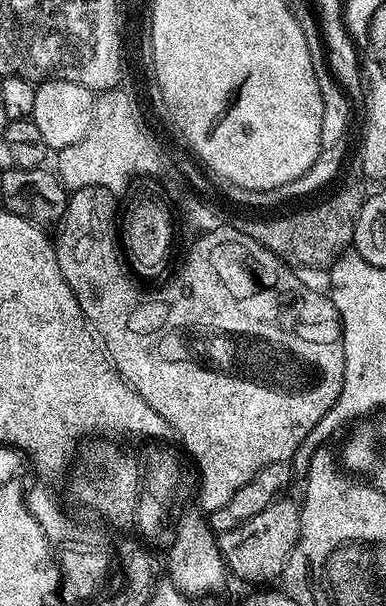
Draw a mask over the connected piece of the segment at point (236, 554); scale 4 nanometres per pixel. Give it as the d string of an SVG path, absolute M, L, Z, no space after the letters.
M281 497L275 503L266 505L266 509L262 509L262 513L257 513L254 517L250 517L250 521L238 525L238 529L219 532L218 542L220 544L220 552L224 558L224 564L228 566L229 572L235 578L237 575L244 583L268 583L271 579L279 580L283 576L284 566L299 536L300 507L297 504L292 504L287 497Z

